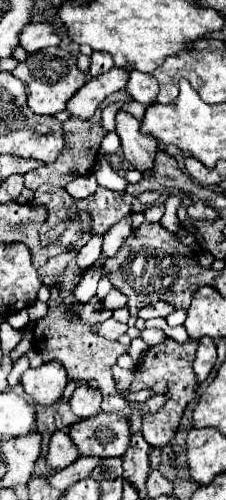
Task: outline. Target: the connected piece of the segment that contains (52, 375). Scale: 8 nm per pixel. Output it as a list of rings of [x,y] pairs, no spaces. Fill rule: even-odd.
[[[47,362],[39,368],[29,368],[21,376],[25,392],[39,406],[53,406],[55,402],[59,402],[63,398],[67,380],[67,372],[59,362]]]

